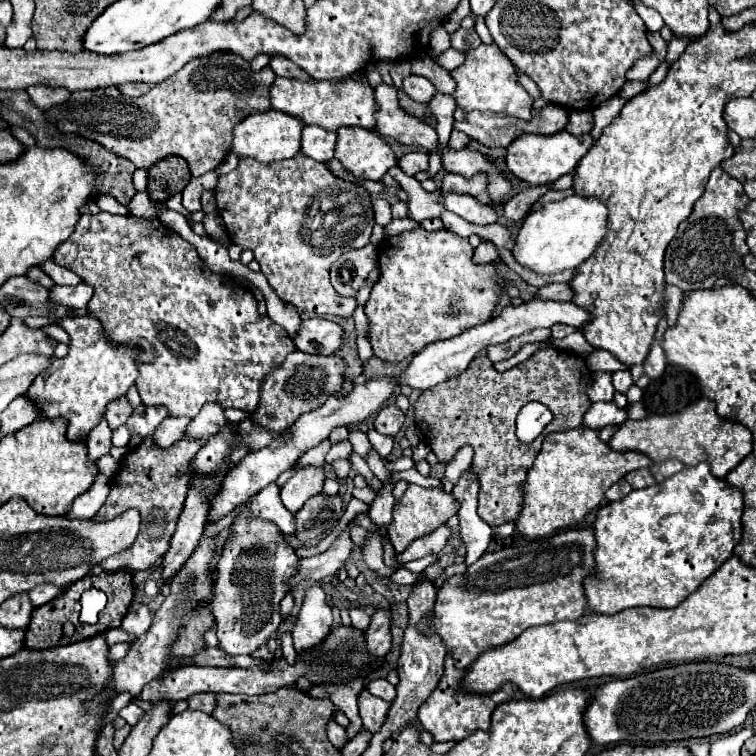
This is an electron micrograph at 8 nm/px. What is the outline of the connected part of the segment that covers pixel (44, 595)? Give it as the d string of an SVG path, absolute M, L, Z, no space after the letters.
M42 583L42 585L36 585L28 595L30 595L32 605L34 605L34 607L40 607L40 605L44 605L44 603L56 599L56 595L60 595L60 593L62 593L62 591L60 591L58 587Z

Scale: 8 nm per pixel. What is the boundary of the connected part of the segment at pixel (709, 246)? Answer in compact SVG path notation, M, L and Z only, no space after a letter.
M722 167L714 169L710 173L710 179L706 183L704 195L696 201L694 211L688 219L680 223L678 233L670 241L666 249L664 259L664 271L666 271L666 283L676 285L682 289L682 293L698 291L698 289L712 289L714 283L720 279L720 273L728 273L732 267L730 261L730 249L736 251L740 257L746 253L740 247L746 245L746 231L740 223L738 211L742 211L748 205L748 197L742 189L742 183L728 173L722 171Z

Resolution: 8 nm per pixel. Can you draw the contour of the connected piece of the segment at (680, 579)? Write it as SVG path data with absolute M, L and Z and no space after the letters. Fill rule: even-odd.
M708 463L684 467L670 479L648 489L636 489L622 501L608 503L596 517L596 581L584 581L588 609L596 613L618 613L628 607L676 607L702 581L706 581L726 559L732 557L734 547L742 539L742 511L744 495L724 479L712 477Z

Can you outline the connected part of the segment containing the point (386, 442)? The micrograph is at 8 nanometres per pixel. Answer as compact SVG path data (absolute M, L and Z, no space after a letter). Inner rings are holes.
M370 429L370 431L368 431L368 439L370 439L372 447L378 451L378 455L386 457L386 455L392 451L392 445L394 445L394 439L392 439L392 437L388 437L388 435L380 435L378 431Z

